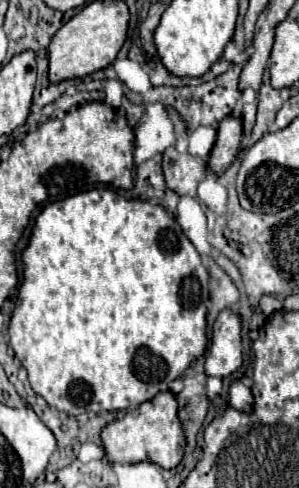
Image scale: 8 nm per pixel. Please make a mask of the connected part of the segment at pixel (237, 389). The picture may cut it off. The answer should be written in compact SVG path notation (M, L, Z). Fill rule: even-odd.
M235 381L229 389L229 405L241 413L253 411L253 395L251 389L245 387L241 381Z

